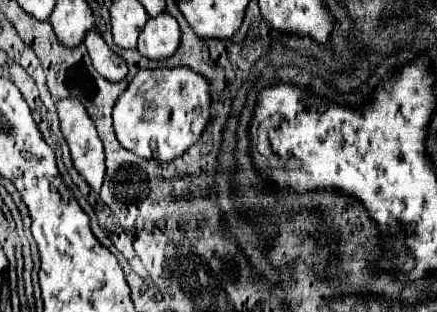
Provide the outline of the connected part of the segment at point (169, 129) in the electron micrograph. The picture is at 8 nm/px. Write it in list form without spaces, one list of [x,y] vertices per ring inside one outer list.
[[[189,67],[141,69],[113,107],[113,127],[119,143],[155,161],[173,161],[199,141],[209,121],[209,83]]]

